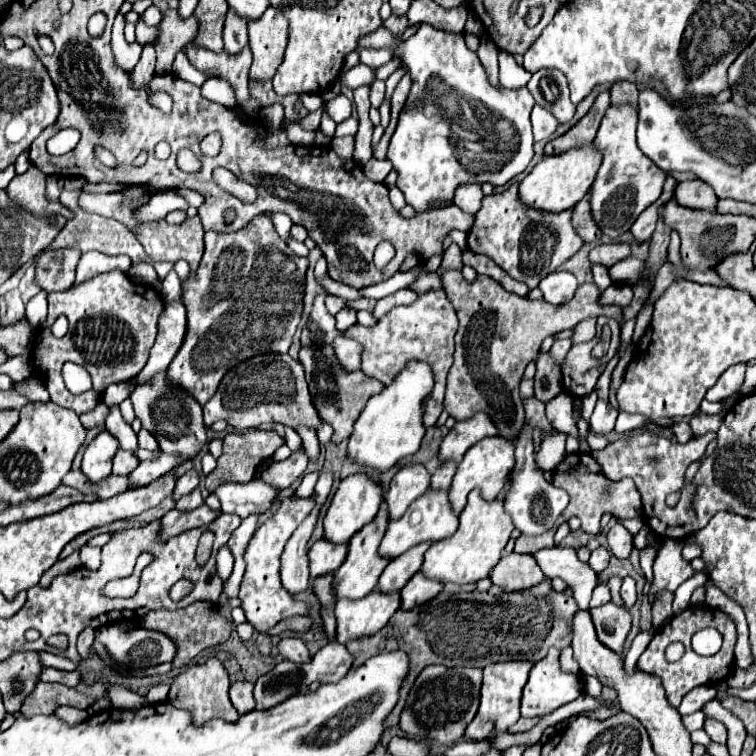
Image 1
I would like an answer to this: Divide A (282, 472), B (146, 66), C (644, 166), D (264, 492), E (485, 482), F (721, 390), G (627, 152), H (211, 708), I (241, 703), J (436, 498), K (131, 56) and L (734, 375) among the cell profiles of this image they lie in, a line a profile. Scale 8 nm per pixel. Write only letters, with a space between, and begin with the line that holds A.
A
B
C G
D
E
F L
H
I
J
K

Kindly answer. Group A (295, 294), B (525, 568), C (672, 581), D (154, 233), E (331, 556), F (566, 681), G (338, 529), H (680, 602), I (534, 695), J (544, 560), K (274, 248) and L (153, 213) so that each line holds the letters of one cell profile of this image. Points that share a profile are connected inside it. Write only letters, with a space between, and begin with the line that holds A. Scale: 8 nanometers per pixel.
A K
B
C
D
E
F I
G
H
J
L

